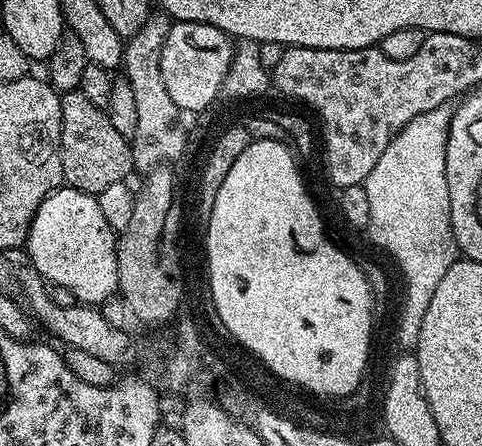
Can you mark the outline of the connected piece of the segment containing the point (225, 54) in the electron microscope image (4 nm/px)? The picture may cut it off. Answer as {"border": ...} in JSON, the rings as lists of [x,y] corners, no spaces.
{"border":[[[173,21],[167,31],[167,40],[163,42],[163,59],[161,70],[163,71],[163,84],[167,86],[167,92],[177,104],[178,109],[188,106],[188,110],[205,108],[205,103],[216,93],[220,81],[227,79],[229,68],[233,62],[234,38],[225,33],[219,27],[211,27],[207,23],[195,23],[194,21]]]}

